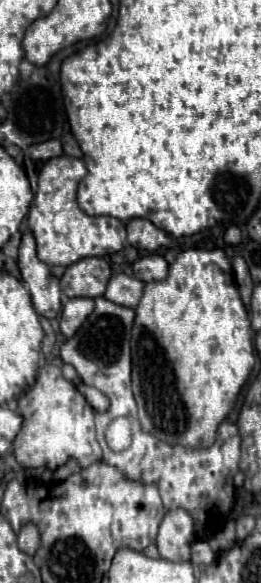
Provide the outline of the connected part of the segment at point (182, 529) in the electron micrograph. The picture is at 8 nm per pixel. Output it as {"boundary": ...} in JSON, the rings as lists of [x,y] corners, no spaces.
{"boundary":[[[183,508],[169,510],[159,526],[157,548],[161,558],[171,562],[189,562],[191,560],[191,540],[195,536],[195,522],[191,514]]]}

